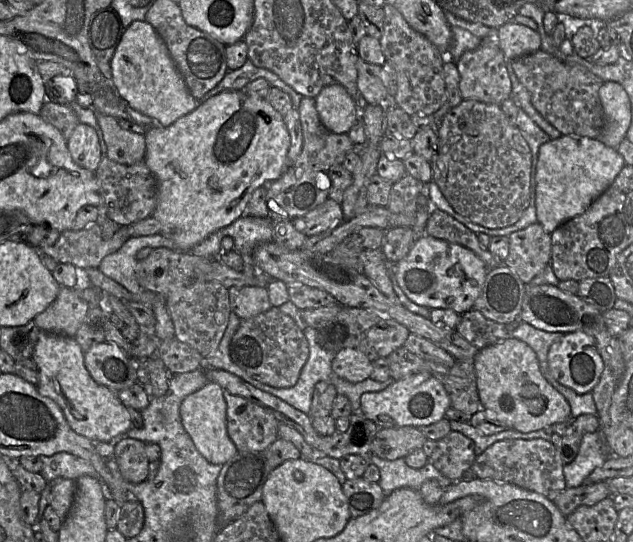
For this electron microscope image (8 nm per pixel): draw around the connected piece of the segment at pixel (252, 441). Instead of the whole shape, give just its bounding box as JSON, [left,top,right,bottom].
[223,391,278,452]

